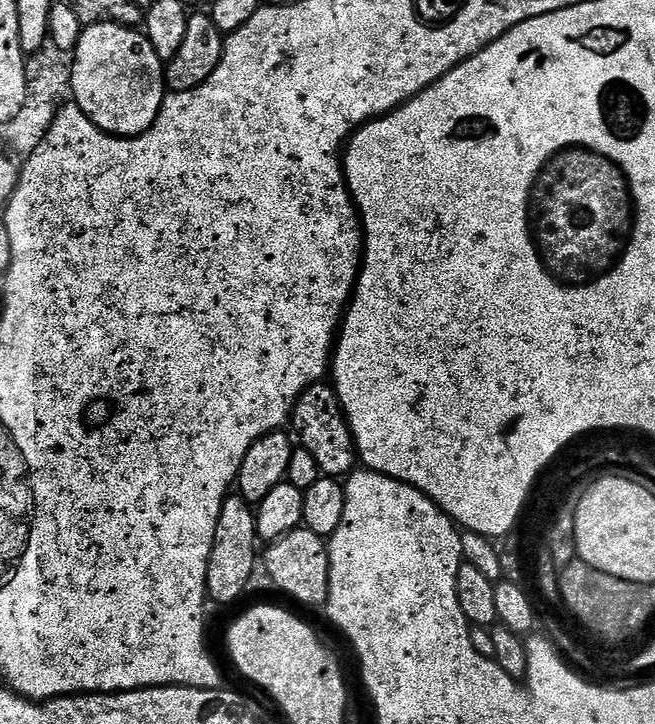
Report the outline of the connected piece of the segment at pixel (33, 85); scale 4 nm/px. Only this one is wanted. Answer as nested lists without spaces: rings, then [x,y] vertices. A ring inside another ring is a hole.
[[[47,44],[33,53],[27,61],[27,66],[28,82],[22,110],[18,112],[18,117],[4,126],[4,132],[17,152],[15,155],[20,158],[34,154],[34,151],[42,144],[43,138],[46,138],[50,126],[53,125],[61,100],[65,97],[71,83],[69,55],[51,44]]]

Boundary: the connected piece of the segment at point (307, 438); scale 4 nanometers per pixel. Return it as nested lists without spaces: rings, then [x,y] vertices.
[[[331,383],[312,384],[297,398],[292,411],[290,428],[299,447],[310,450],[314,462],[318,462],[323,475],[344,478],[357,467],[356,443],[352,441],[352,431],[348,419],[344,417],[344,407],[340,404],[338,394]]]

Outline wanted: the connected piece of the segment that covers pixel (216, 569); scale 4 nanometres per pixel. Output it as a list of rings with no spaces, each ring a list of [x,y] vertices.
[[[230,494],[224,500],[222,514],[218,514],[218,530],[214,530],[214,546],[210,550],[208,569],[206,570],[206,586],[208,587],[207,599],[216,604],[232,604],[248,588],[256,568],[258,572],[258,552],[256,556],[256,513],[253,505],[244,501],[239,494]]]

